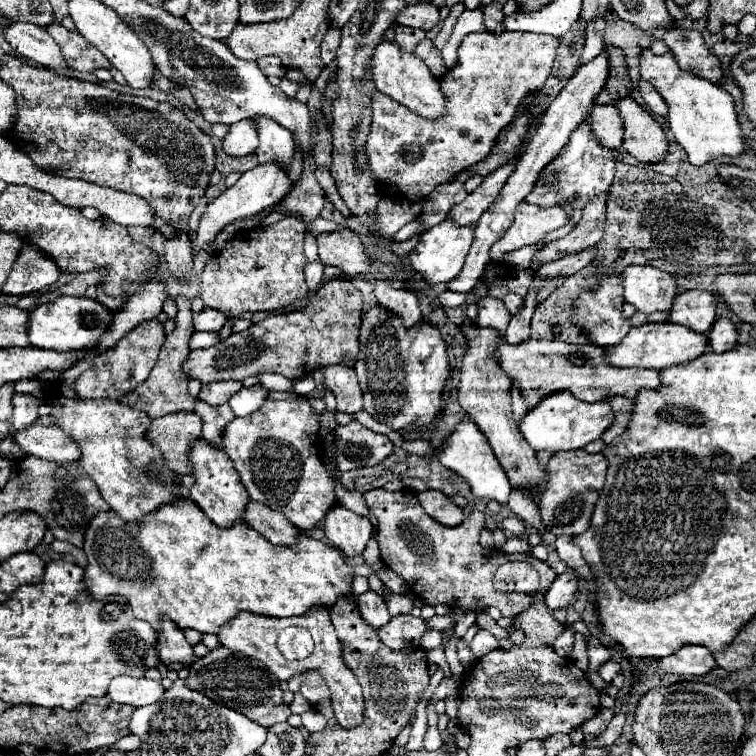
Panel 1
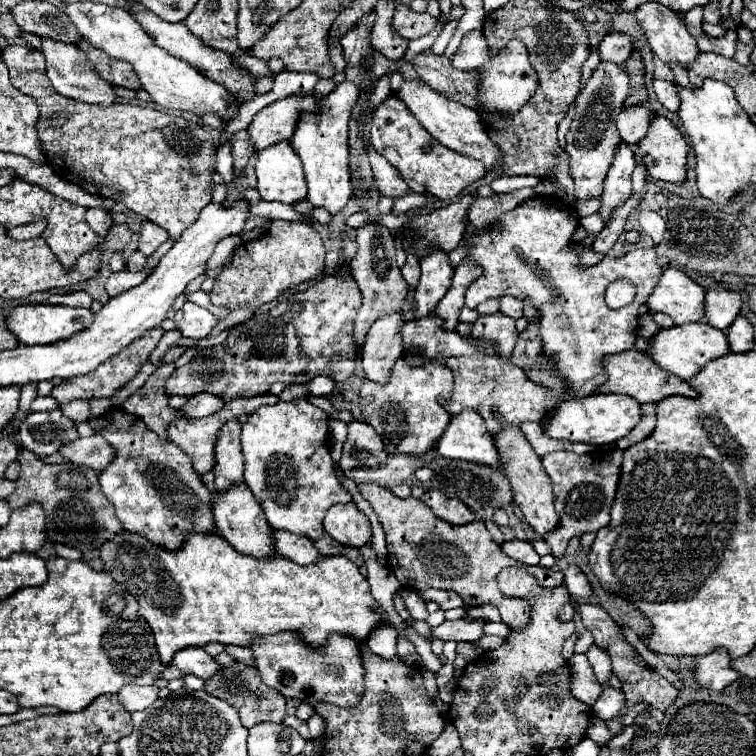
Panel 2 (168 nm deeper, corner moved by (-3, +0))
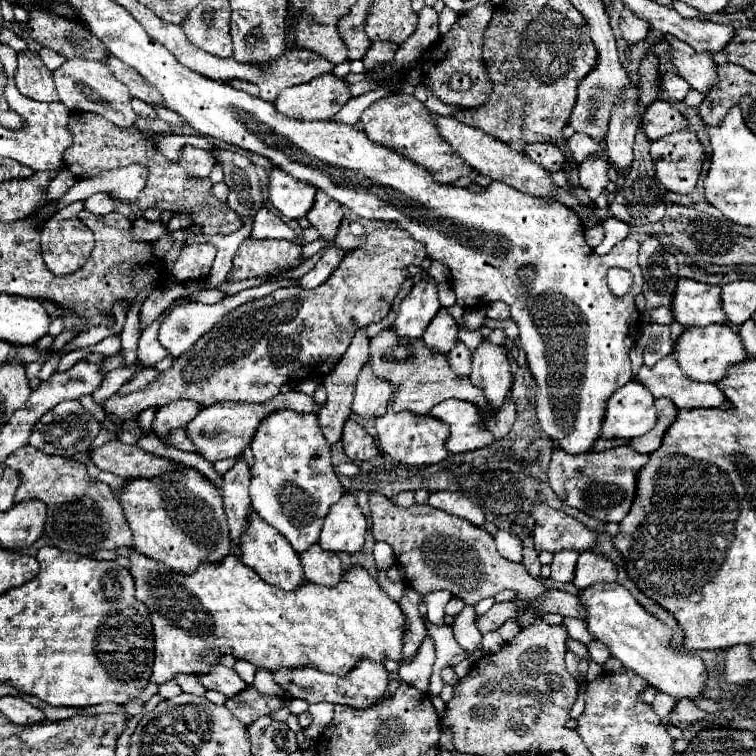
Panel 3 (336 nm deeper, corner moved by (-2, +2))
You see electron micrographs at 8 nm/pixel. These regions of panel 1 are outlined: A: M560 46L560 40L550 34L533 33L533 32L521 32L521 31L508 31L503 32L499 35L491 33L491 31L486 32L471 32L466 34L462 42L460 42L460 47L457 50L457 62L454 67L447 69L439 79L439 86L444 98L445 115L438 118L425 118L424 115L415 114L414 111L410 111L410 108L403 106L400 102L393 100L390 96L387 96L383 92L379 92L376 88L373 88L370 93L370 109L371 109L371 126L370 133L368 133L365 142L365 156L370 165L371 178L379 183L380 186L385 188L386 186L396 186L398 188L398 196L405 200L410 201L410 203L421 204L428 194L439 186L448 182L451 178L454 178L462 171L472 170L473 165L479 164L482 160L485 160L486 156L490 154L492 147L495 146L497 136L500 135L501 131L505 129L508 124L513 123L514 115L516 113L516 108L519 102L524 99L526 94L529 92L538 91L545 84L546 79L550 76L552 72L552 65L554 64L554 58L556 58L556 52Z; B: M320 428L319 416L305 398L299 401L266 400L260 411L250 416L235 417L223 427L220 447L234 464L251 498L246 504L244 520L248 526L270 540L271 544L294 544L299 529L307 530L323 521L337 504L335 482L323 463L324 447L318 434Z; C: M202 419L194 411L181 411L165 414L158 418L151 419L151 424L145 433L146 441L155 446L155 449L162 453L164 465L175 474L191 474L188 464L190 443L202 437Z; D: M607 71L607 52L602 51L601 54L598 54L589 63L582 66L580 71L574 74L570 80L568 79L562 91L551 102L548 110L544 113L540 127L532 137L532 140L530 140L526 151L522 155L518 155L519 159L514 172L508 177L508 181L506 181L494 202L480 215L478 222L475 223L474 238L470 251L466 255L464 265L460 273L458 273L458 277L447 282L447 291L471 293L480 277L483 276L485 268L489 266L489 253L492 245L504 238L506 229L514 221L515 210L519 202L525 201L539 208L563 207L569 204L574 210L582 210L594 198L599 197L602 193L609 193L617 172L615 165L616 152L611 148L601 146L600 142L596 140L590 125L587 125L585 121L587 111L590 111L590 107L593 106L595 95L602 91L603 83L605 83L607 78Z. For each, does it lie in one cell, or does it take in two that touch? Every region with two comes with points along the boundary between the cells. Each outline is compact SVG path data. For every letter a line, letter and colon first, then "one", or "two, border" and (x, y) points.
A: one
B: two, border (250, 499), (261, 501), (277, 509), (298, 529)
C: one
D: two, border (585, 121), (570, 134), (565, 144), (539, 172), (531, 189), (525, 196), (525, 200)

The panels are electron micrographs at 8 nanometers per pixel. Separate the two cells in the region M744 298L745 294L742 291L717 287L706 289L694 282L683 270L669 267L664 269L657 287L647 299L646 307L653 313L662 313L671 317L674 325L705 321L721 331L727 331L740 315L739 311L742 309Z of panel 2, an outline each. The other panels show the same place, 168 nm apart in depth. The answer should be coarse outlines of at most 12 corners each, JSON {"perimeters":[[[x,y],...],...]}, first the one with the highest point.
{"perimeters":[[[664,269],[646,307],[674,325],[703,321],[706,288]],[[706,289],[703,321],[727,331],[740,315],[742,291]]]}

